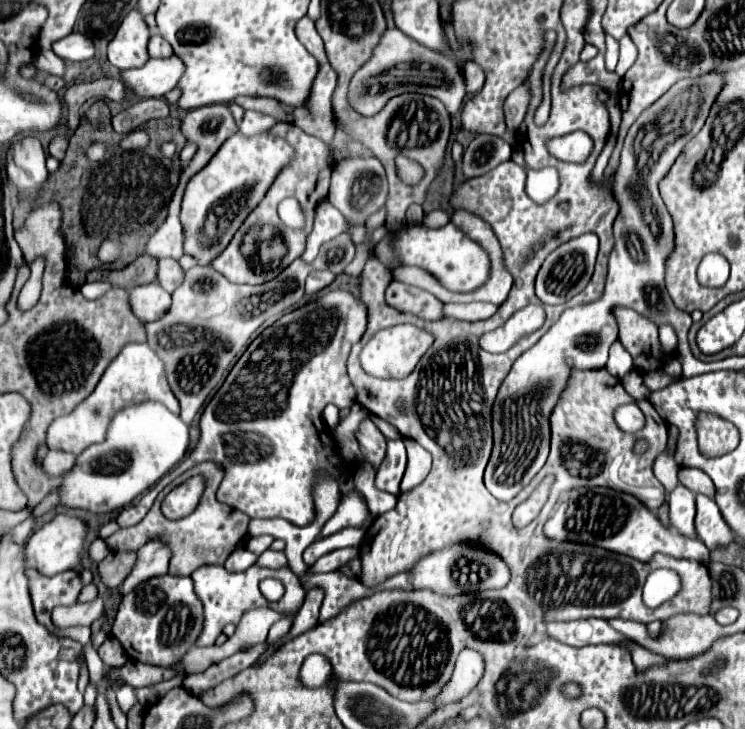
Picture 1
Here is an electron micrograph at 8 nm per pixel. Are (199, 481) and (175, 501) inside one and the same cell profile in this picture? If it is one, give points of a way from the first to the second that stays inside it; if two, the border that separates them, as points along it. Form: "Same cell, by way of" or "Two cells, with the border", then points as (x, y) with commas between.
Same cell, by way of (184, 499)

